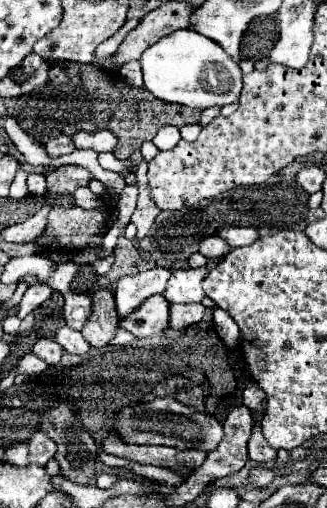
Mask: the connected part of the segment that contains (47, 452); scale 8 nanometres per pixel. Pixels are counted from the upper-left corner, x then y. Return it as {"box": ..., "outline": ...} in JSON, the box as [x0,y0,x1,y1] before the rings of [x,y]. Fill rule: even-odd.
{"box":[29,431,55,465],"outline":[[[35,431],[29,439],[29,461],[45,465],[55,455],[55,443],[41,431]]]}

